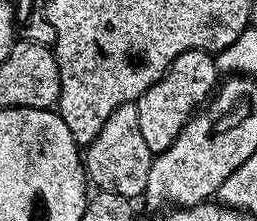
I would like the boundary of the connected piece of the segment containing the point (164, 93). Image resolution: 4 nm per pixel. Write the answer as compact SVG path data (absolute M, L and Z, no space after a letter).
M185 50L185 54L177 54L177 58L173 58L167 73L153 82L149 90L145 90L145 94L137 101L137 118L141 121L141 135L145 137L145 146L149 146L153 154L166 150L177 138L177 134L181 134L191 117L211 99L220 76L212 53L205 50Z

